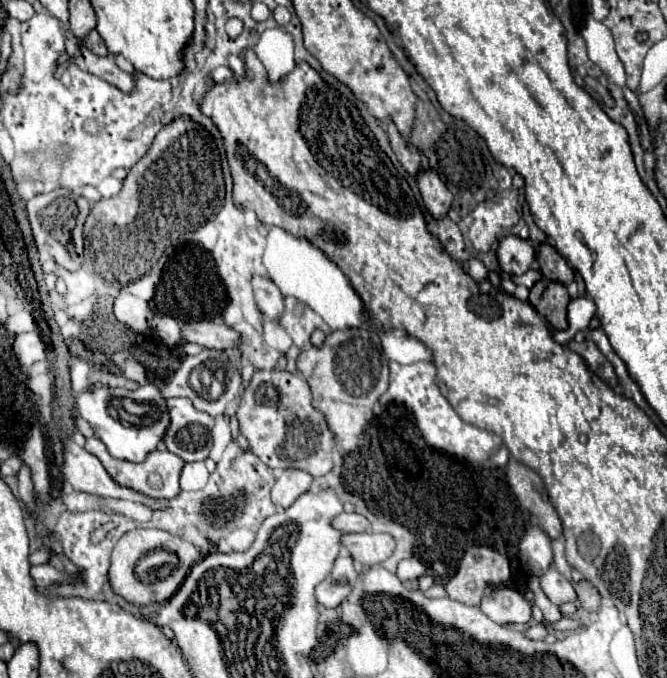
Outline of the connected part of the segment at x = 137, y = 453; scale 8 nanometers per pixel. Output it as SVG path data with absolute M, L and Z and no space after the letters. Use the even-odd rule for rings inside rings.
M146 384L134 392L128 392L128 390L120 390L120 388L102 388L102 386L96 386L92 392L84 392L78 396L76 400L76 408L80 412L80 416L94 428L94 434L106 444L108 452L118 458L118 460L128 460L128 462L144 462L144 458L152 452L152 450L158 450L164 442L164 430L168 430L168 408L166 408L166 400L164 396L160 394L160 388L154 386L154 384ZM120 398L130 398L134 402L154 402L160 410L160 418L152 424L152 426L142 426L142 428L136 428L136 426L124 426L120 424L116 418L112 418L112 408L114 408L114 402L120 402Z

